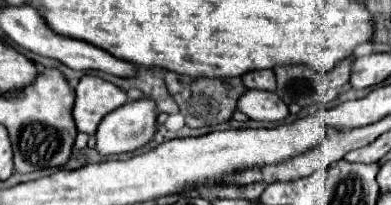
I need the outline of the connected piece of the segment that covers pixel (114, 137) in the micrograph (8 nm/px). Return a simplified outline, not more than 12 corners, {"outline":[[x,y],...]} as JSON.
{"outline":[[142,97],[106,115],[96,151],[120,155],[148,145],[156,103]]}

